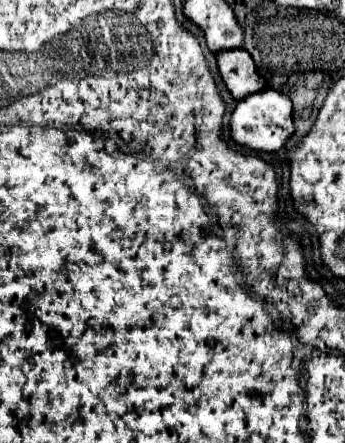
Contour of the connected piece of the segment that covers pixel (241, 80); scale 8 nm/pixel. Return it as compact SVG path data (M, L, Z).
M245 49L221 51L217 63L227 89L237 101L245 99L245 95L267 89L267 81L257 73L255 63Z

